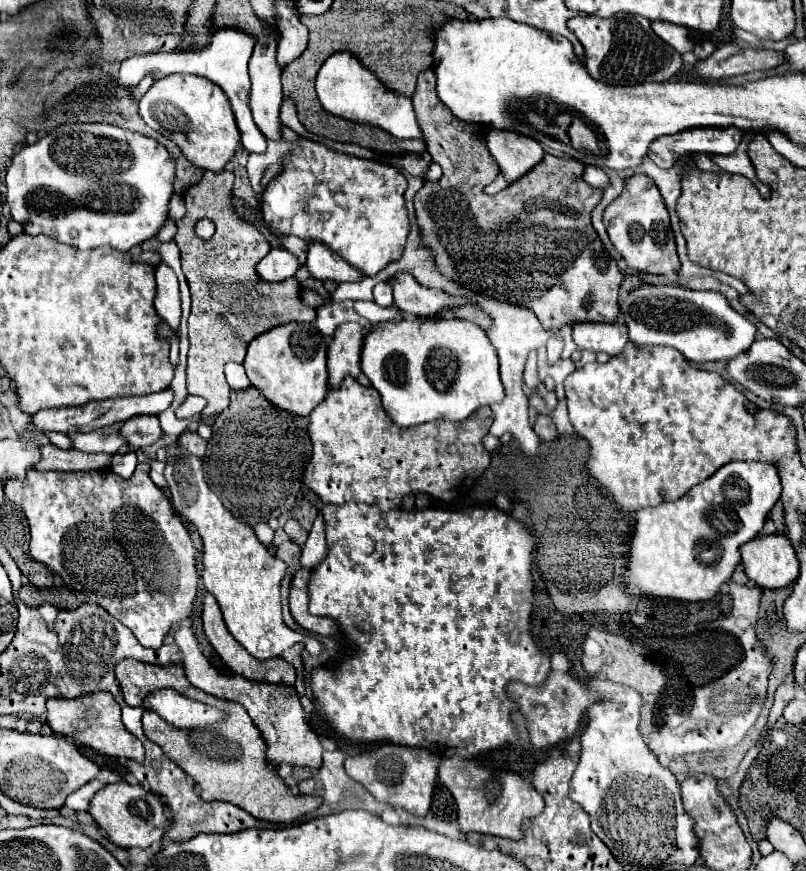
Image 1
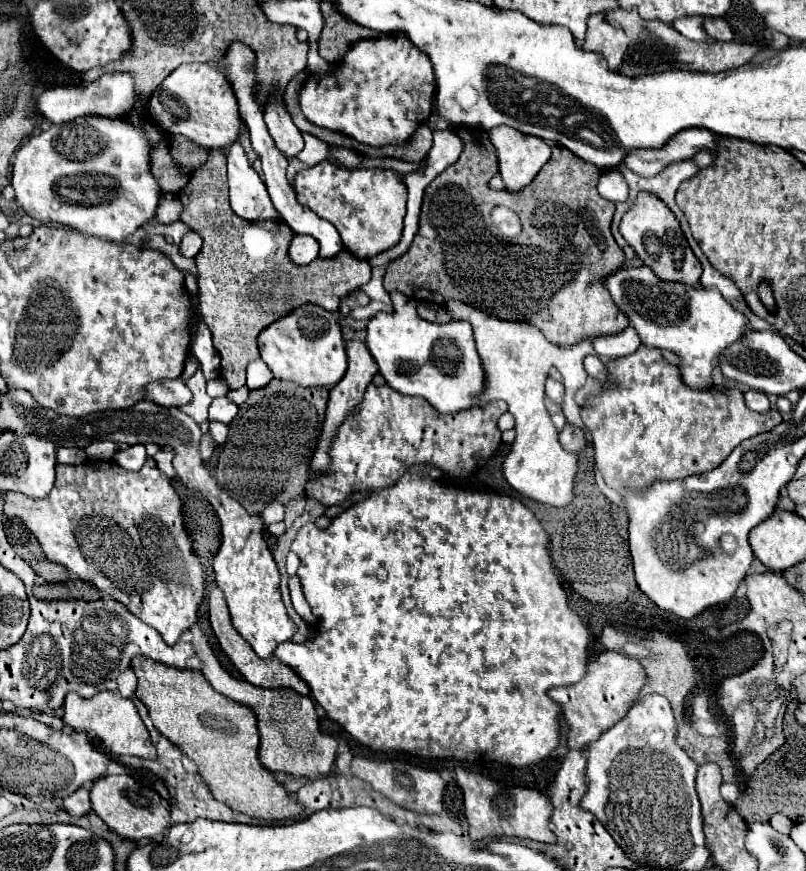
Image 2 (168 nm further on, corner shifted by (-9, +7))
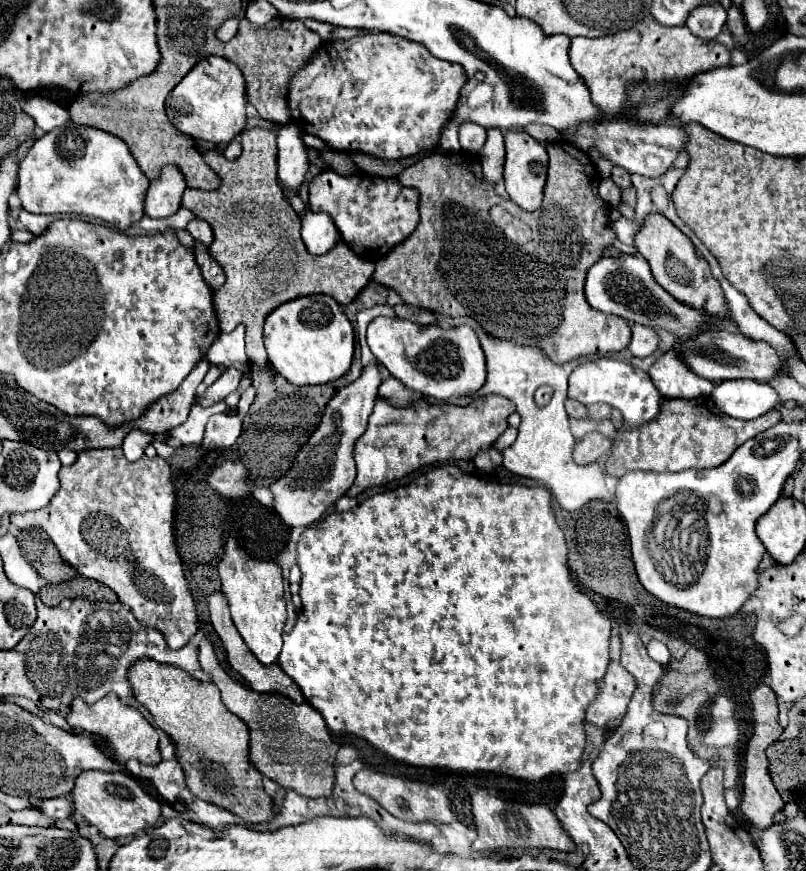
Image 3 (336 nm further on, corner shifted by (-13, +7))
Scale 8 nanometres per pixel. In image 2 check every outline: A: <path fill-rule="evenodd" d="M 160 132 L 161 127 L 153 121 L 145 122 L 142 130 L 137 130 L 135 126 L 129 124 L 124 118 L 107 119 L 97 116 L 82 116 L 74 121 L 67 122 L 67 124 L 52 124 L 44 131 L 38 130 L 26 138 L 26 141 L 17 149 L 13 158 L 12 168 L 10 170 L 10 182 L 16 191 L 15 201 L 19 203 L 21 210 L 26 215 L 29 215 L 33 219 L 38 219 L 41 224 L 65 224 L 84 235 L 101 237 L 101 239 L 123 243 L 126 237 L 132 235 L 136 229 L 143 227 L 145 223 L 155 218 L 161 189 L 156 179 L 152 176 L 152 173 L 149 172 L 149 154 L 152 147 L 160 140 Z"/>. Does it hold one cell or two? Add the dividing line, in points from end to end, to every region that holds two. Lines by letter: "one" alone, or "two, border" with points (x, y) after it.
A: one

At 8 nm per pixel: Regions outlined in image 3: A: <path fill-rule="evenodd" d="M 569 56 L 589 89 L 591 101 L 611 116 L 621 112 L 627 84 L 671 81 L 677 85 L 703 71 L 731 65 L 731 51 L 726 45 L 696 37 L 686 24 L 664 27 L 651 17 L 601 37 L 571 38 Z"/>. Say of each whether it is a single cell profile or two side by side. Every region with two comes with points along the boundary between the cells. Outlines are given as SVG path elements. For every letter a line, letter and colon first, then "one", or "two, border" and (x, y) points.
A: one

